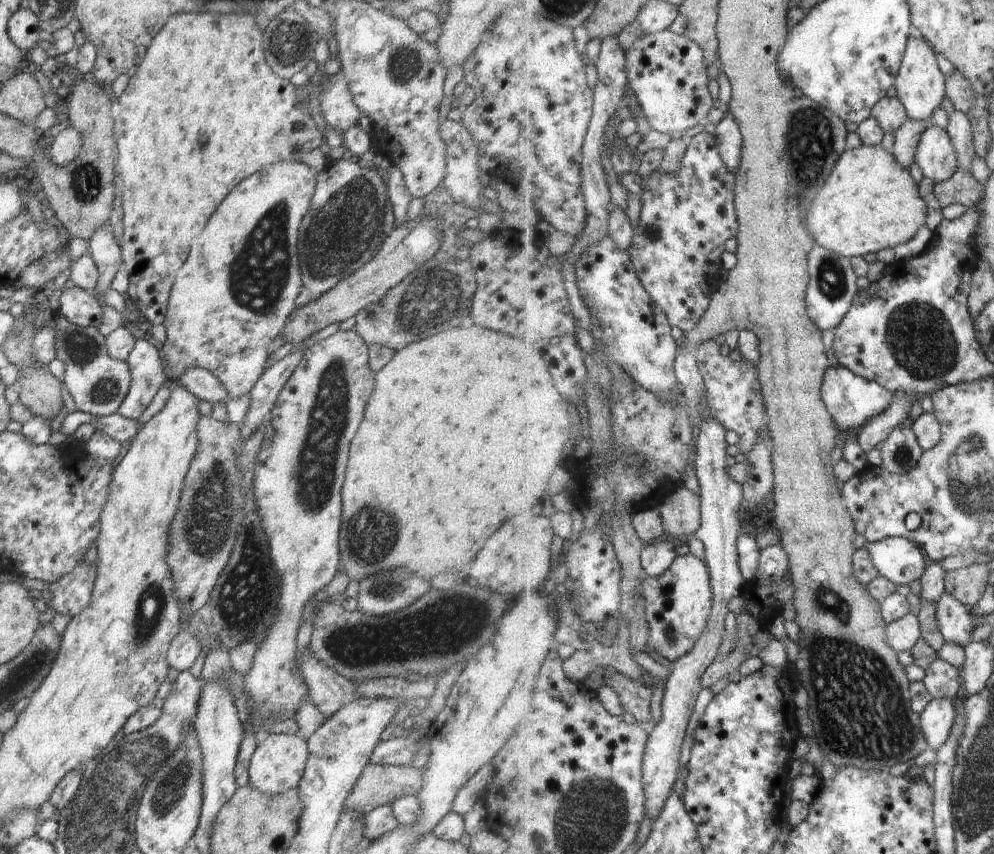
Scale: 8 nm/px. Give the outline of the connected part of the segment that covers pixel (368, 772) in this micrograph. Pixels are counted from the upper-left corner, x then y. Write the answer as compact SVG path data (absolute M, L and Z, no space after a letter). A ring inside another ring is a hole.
M369 762L346 797L344 812L358 811L365 814L379 806L391 805L405 796L417 797L423 784L422 771L411 765L374 765Z

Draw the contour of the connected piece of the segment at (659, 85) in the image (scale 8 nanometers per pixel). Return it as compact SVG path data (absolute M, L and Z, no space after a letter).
M670 27L642 35L627 50L629 84L654 130L679 138L682 137L681 132L706 122L708 114L716 106L710 90L706 56L702 46L686 32L677 34Z

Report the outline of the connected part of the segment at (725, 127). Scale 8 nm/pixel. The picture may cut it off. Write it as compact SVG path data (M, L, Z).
M726 111L723 120L717 125L715 134L728 168L737 173L742 166L745 147L745 136L739 120L732 113Z

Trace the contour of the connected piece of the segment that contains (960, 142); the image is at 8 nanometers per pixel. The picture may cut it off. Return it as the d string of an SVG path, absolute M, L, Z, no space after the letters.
M955 109L949 116L947 129L955 140L959 152L960 169L970 171L974 154L977 154L977 148L975 147L974 125L969 114L966 111Z

